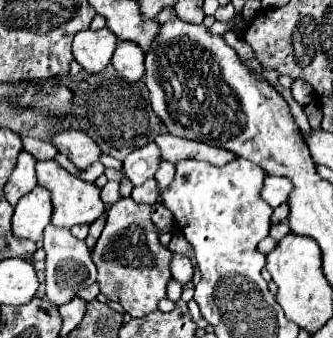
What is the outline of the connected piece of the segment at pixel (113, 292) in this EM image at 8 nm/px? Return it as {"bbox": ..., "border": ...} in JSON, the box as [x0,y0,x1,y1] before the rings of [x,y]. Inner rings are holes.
{"bbox":[91,199,171,317],"border":[[[119,199],[107,211],[107,225],[91,249],[93,263],[97,265],[97,283],[103,295],[123,305],[131,317],[145,317],[157,311],[157,303],[165,299],[171,251],[159,243],[157,229],[151,223],[151,207],[137,205],[131,199]]]}

